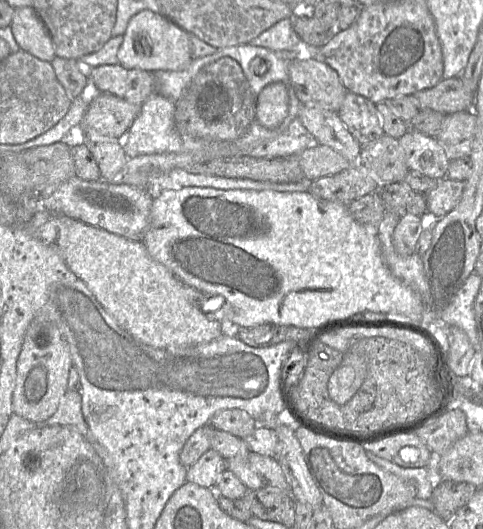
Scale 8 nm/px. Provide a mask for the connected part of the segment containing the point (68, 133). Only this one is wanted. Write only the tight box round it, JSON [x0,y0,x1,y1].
[21,89,93,151]

